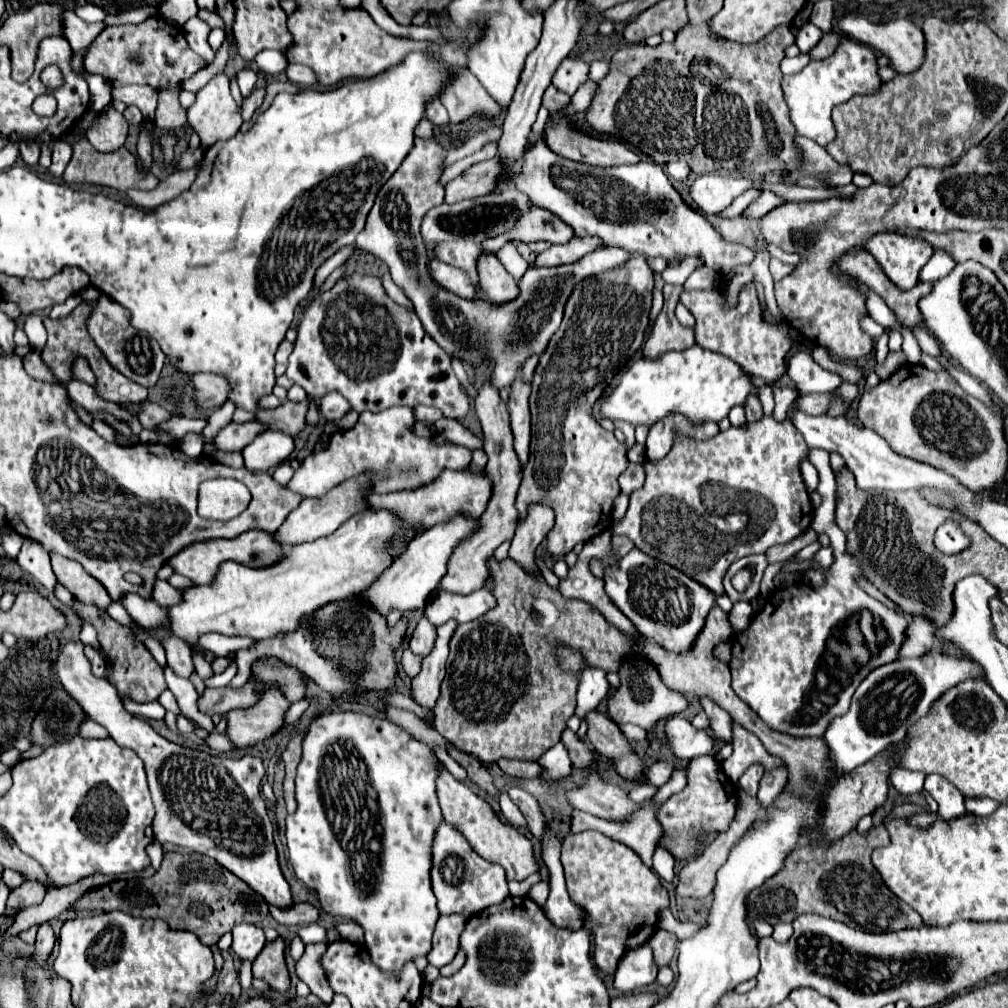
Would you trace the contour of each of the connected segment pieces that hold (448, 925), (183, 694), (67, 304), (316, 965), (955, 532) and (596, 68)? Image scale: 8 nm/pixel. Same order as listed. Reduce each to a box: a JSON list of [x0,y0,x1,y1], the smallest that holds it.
[[426,914,468,968],[164,668,215,733],[49,294,82,319],[296,944,334,1004],[934,518,970,554],[590,62,608,82]]

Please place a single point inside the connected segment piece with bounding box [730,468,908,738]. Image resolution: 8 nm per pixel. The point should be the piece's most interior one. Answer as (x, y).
(798, 664)

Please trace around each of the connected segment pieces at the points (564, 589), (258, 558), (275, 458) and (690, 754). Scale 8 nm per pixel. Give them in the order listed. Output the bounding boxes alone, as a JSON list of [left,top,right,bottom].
[[558,564,636,634],[168,530,284,584],[242,432,294,472],[666,716,716,764]]

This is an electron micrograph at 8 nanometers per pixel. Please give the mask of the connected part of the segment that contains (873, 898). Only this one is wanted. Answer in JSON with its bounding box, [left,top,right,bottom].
[746,826,922,932]

